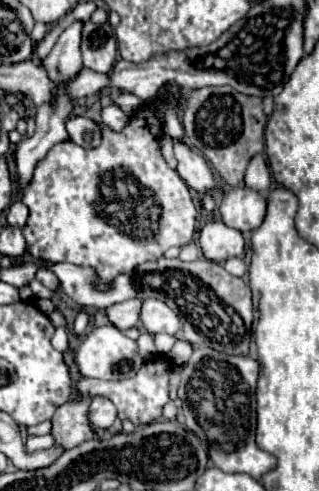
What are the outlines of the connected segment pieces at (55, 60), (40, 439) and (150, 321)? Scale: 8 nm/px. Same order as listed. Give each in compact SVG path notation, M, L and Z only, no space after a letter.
M82 22L70 24L58 38L56 46L42 62L48 70L48 76L54 82L66 82L74 78L82 70L82 56L80 56L80 32Z
M46 434L46 436L30 436L26 440L26 450L32 454L32 452L38 452L38 450L50 448L52 444L54 444L54 440L52 440L50 434Z
M156 298L144 300L140 320L150 334L160 334L160 332L176 334L180 330L180 322L178 322L178 316L174 314L174 310Z

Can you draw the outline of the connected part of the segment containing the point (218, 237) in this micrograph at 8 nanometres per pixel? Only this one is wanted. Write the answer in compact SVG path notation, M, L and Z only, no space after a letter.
M222 220L208 222L198 236L198 244L208 260L226 262L232 256L244 258L244 236L240 230L226 226Z

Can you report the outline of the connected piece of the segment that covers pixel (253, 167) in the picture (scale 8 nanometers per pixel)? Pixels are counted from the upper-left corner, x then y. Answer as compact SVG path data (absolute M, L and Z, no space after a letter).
M256 154L250 164L248 164L248 170L246 170L246 186L258 190L258 192L266 192L268 186L270 186L270 172L268 172L268 166L266 166L266 160L262 154Z

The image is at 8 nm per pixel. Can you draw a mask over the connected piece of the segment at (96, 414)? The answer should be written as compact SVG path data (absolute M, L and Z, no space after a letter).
M94 398L88 410L88 420L96 430L106 430L116 420L116 408L108 398Z

